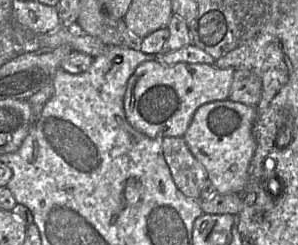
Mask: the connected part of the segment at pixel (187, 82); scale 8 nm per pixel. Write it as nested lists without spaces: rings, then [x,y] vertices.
[[[145,61],[137,66],[127,83],[124,96],[126,119],[150,138],[183,137],[201,105],[229,98],[234,72],[234,68],[219,68],[214,64]]]

